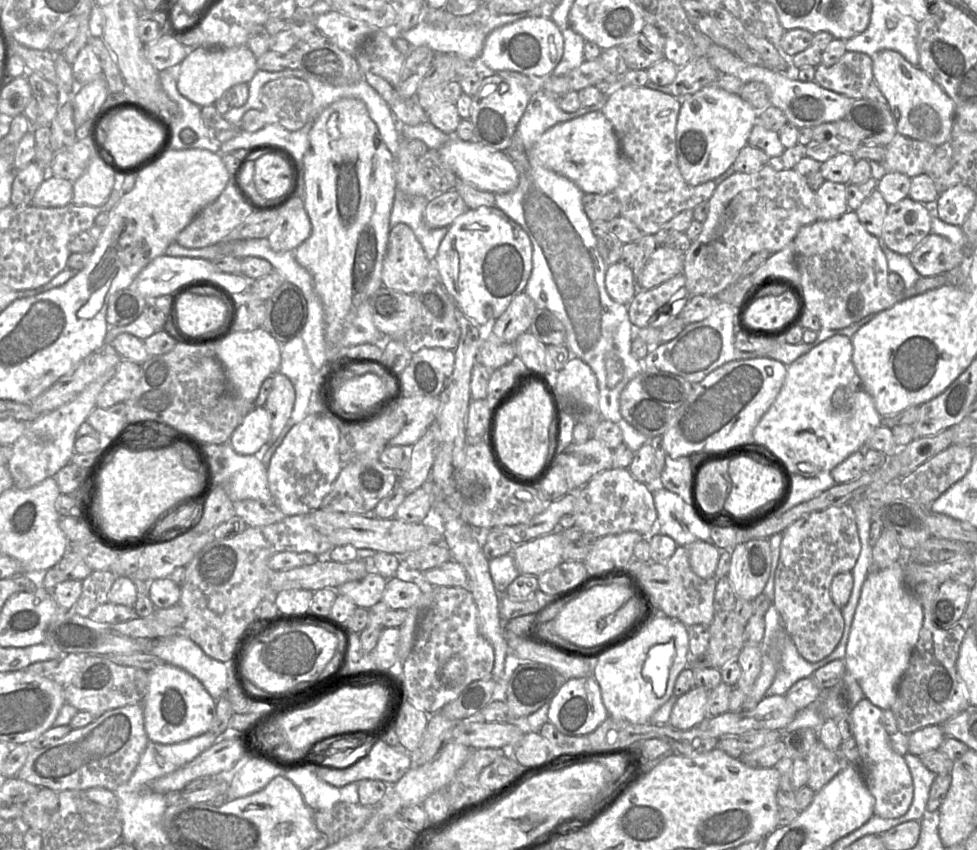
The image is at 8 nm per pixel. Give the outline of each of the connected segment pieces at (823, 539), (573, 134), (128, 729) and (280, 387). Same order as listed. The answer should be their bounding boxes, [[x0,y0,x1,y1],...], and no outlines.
[[772,504,860,662],[529,111,620,194],[16,704,148,792],[264,371,295,446]]

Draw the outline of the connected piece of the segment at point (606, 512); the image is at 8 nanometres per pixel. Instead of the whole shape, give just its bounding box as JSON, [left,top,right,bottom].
[569,468,657,537]

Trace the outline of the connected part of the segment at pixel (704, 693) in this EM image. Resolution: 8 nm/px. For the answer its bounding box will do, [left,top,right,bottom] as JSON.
[668,686,710,730]

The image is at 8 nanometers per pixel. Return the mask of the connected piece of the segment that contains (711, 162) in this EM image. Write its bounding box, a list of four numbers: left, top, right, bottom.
[676,85,759,186]

